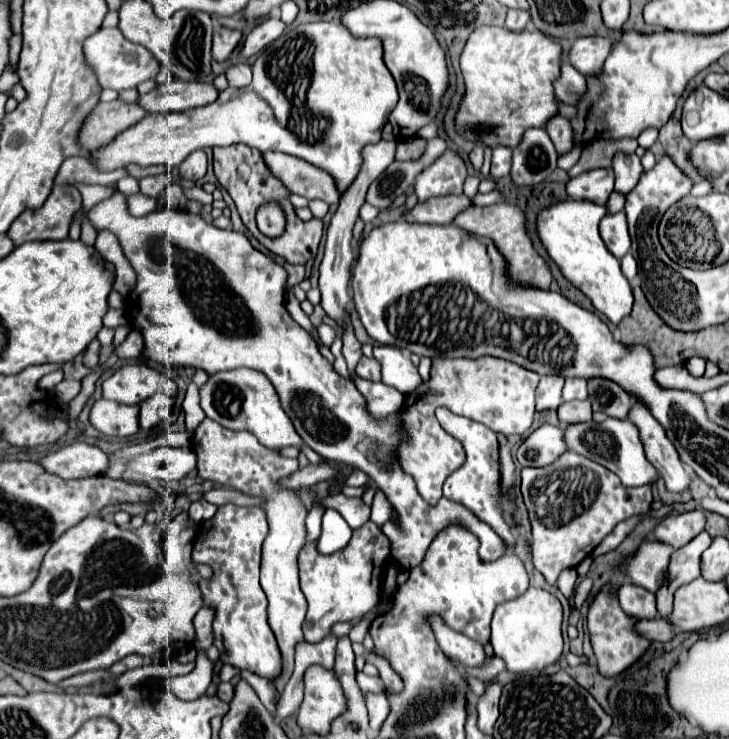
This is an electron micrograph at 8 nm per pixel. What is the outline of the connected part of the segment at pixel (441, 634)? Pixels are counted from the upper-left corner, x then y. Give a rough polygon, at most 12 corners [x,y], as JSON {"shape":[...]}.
{"shape":[[432,617],[438,645],[448,657],[474,669],[484,647]]}

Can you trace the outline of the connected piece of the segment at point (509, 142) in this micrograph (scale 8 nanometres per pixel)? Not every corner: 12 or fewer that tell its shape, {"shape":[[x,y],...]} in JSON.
{"shape":[[480,27],[456,131],[516,147],[558,115],[562,45]]}

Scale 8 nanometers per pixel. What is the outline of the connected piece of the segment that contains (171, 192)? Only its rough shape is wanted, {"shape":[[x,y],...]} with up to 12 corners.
{"shape":[[175,181],[162,193],[164,206],[184,209],[188,199]]}

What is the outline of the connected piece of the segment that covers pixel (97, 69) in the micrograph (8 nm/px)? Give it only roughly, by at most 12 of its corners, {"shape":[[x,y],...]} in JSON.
{"shape":[[100,29],[84,55],[102,87],[132,89],[160,73],[146,47]]}

